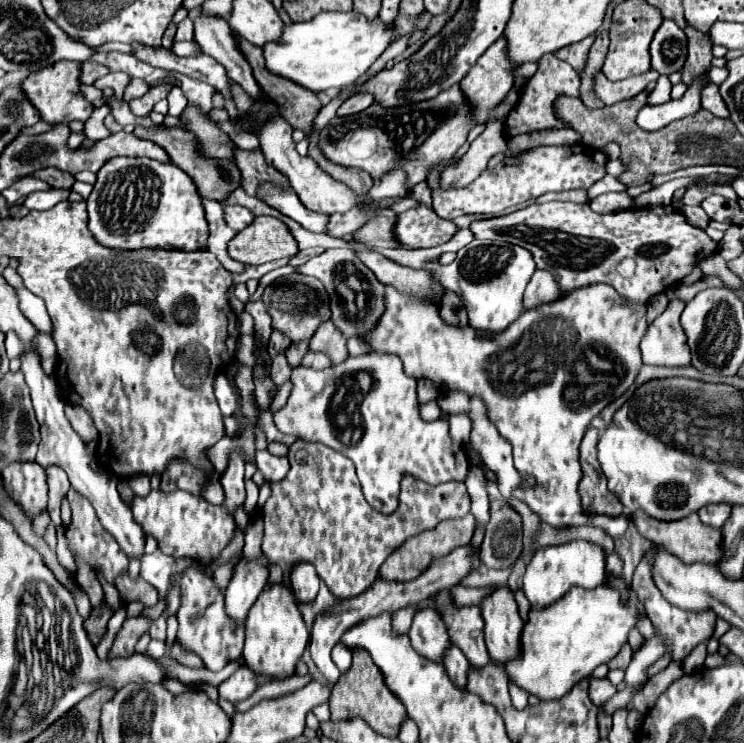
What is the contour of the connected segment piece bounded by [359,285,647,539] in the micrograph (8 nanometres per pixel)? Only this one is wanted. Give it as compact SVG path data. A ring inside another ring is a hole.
M385 285L385 311L383 315L379 317L379 321L375 323L375 329L371 329L371 333L363 333L359 335L361 341L365 341L371 351L379 351L379 353L395 353L401 357L403 361L403 367L405 367L405 373L413 379L429 379L437 385L437 389L449 389L449 391L463 391L467 395L473 395L473 397L481 397L485 407L487 407L487 417L489 421L497 427L497 431L513 445L513 459L515 459L515 467L519 473L531 473L535 479L537 479L537 487L535 489L519 489L515 491L513 495L521 501L525 501L539 517L541 521L553 525L553 527L559 527L559 525L593 525L593 527L601 527L607 535L611 535L613 539L621 537L627 527L629 527L629 517L625 515L617 515L617 517L601 517L601 515L593 515L589 511L583 511L581 507L581 501L579 501L579 493L577 493L577 483L581 479L581 465L579 465L579 443L583 439L583 433L585 429L589 427L591 419L601 413L601 409L605 405L609 405L609 399L617 399L621 397L629 387L631 383L635 381L643 361L641 361L641 349L639 349L639 343L641 343L641 337L645 335L645 329L647 329L647 319L645 319L645 305L639 305L639 303L631 303L627 299L623 299L611 285L587 285L587 287L579 287L579 289L573 289L569 295L565 295L563 299L557 299L553 303L545 303L545 305L539 305L535 309L527 309L515 323L511 323L503 333L481 333L479 329L471 329L471 325L467 327L453 327L453 325L447 325L441 317L439 317L439 305L431 305L431 301L419 301L419 297L403 297L403 293L399 293L397 289L391 289L389 285Z

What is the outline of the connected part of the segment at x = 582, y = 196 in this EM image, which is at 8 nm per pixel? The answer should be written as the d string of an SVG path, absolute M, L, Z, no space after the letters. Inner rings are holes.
M573 189L573 191L561 191L561 193L547 193L541 199L537 199L537 203L543 201L573 201L573 203L585 203L587 201L587 191L585 189Z

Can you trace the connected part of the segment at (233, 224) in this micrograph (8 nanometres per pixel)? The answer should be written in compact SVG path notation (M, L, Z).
M227 205L225 207L225 221L231 229L241 231L253 221L253 213L241 205Z

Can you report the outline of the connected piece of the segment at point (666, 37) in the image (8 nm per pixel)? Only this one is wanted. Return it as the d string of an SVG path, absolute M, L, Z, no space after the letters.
M663 21L651 41L651 67L661 75L681 71L687 59L687 37L675 21Z

